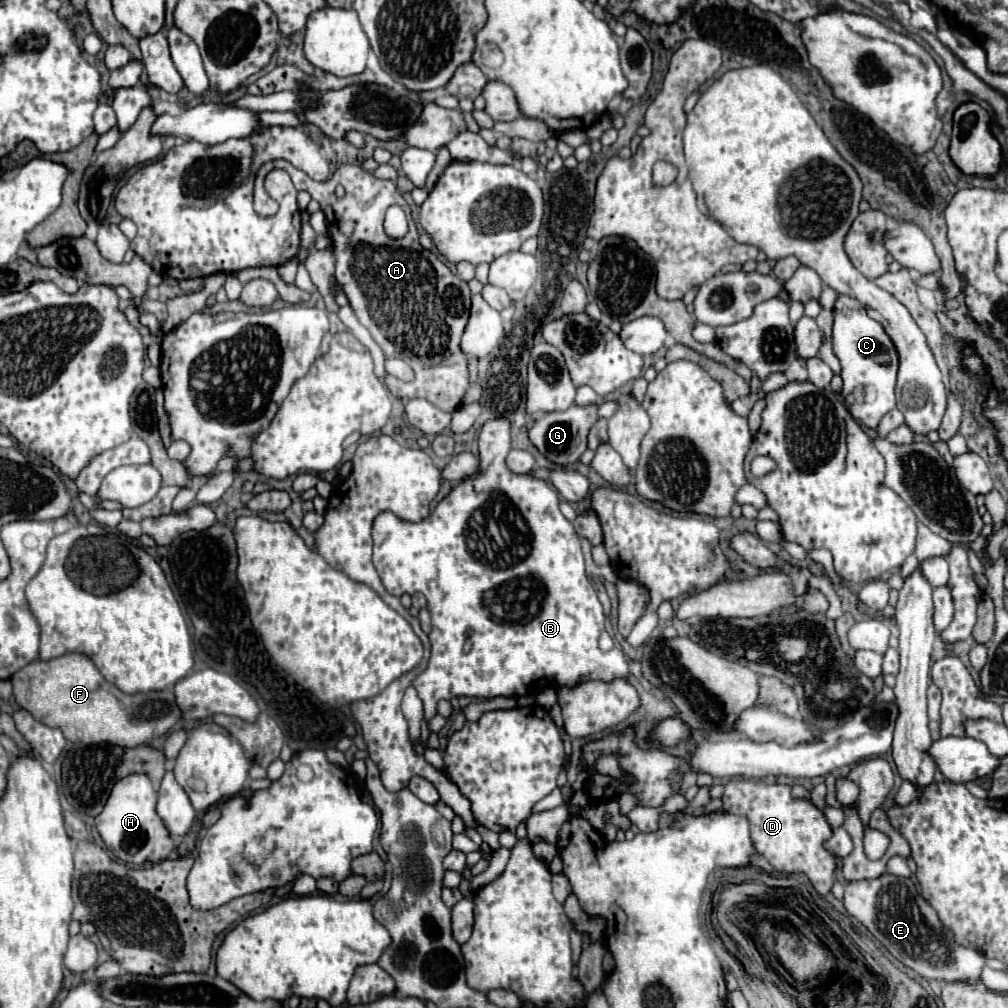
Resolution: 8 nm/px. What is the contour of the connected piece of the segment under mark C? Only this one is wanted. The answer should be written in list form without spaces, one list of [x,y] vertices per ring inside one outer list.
[[[840,295],[834,305],[834,353],[842,365],[844,387],[840,395],[852,417],[870,429],[876,429],[880,419],[896,407],[896,371],[898,371],[898,353],[890,337],[884,333],[882,325],[868,317],[860,301]]]

